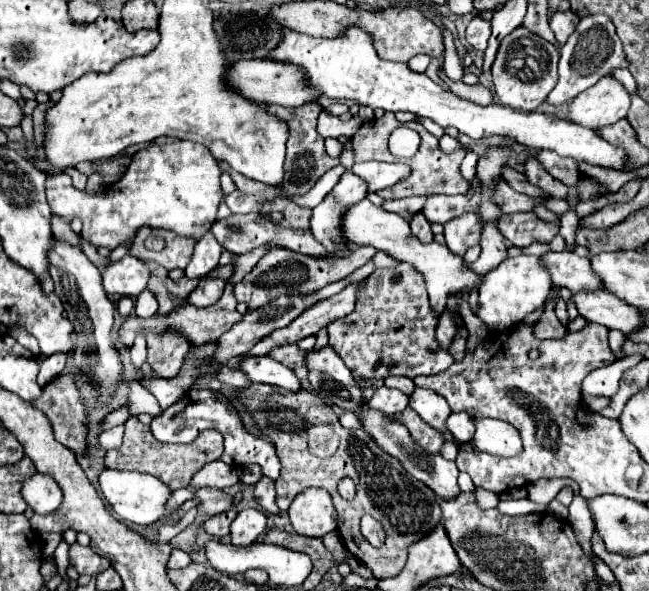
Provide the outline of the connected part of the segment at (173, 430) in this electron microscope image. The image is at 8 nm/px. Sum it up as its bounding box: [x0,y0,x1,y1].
[151,389,281,479]

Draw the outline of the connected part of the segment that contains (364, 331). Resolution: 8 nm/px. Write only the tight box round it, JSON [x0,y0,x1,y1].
[327,263,453,379]

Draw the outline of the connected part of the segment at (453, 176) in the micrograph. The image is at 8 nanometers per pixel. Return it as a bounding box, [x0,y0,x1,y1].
[379,125,469,199]

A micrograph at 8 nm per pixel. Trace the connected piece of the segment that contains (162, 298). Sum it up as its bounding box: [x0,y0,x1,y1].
[147,263,201,317]

